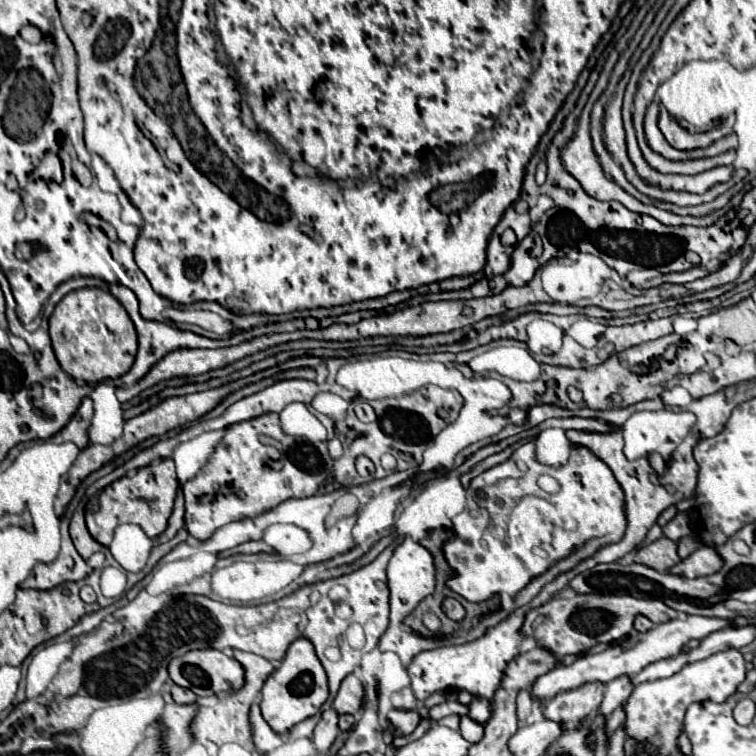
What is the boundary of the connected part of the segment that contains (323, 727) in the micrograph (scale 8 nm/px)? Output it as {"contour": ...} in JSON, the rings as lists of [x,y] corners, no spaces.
{"contour":[[[334,709],[324,711],[320,723],[314,729],[314,737],[312,737],[312,743],[314,743],[314,749],[316,749],[318,755],[326,755],[328,753],[328,749],[334,743],[338,731],[340,731],[338,729],[338,713]]]}

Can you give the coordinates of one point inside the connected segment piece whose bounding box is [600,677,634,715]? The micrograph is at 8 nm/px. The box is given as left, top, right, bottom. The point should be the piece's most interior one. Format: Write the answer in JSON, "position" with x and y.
{"position":[617,692]}

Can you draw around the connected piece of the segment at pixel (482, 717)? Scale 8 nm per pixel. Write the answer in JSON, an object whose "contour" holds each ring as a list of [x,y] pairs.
{"contour":[[[472,697],[470,705],[468,705],[468,717],[472,721],[478,721],[480,725],[486,725],[488,719],[490,719],[490,703],[488,703],[488,699]]]}

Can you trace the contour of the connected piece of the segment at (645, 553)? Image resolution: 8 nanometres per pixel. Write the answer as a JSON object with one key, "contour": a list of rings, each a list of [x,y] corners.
{"contour":[[[660,537],[654,543],[638,549],[634,555],[634,561],[648,565],[656,571],[668,571],[680,563],[680,557],[676,553],[676,543],[670,541],[668,537]]]}

